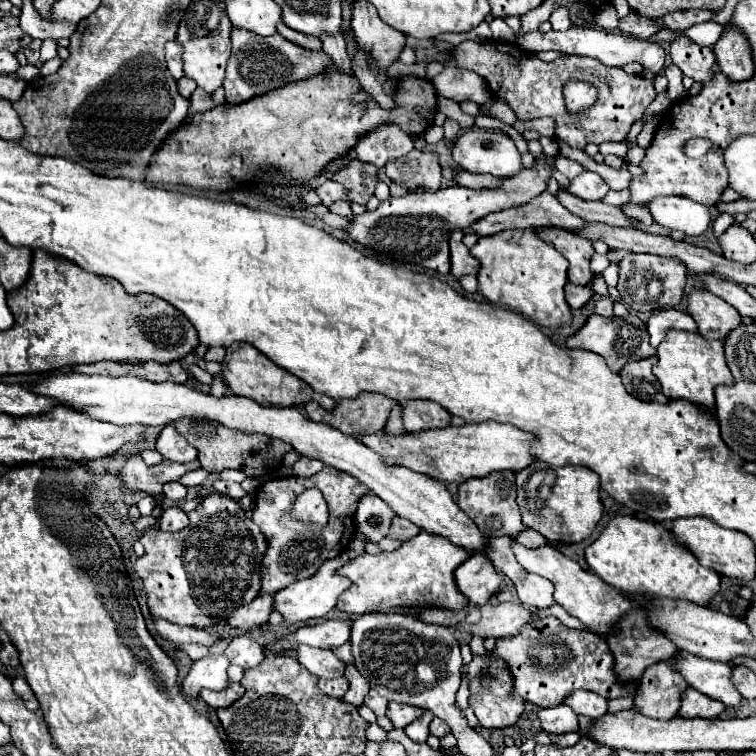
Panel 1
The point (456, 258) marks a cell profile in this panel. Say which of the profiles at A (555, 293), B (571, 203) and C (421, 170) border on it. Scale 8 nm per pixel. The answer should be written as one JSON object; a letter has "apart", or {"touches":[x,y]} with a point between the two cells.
{"A":{"touches":[476,259]},"B":"apart","C":"apart"}

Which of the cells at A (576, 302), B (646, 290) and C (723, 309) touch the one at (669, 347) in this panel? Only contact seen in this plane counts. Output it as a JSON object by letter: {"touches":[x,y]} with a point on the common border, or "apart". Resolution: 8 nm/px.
{"A":"apart","B":"apart","C":{"touches":[708,338]}}

